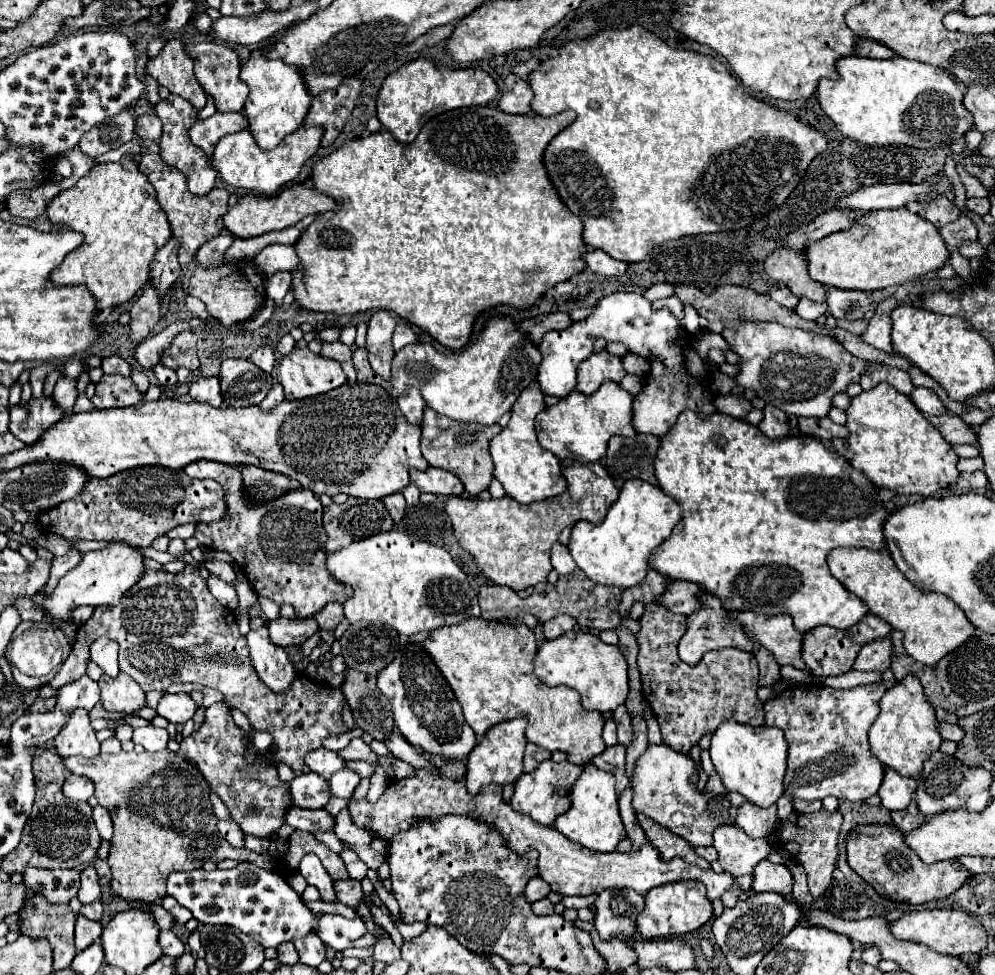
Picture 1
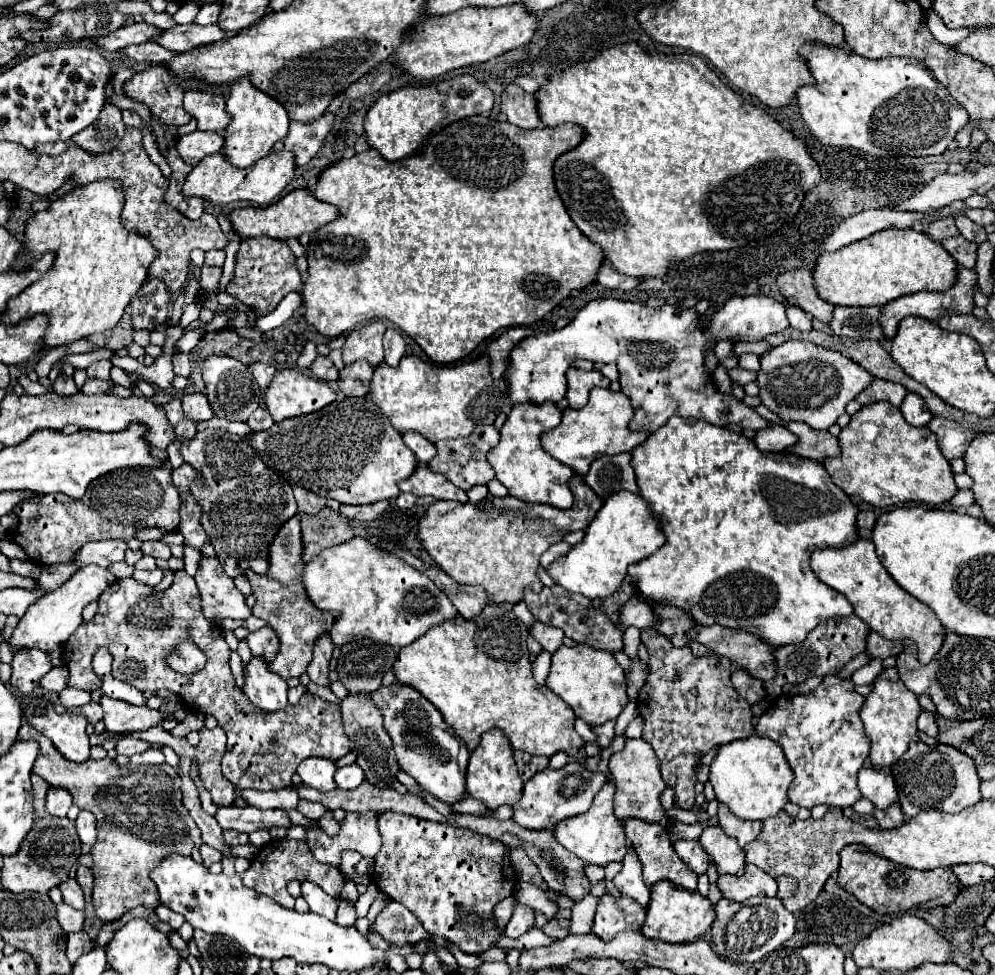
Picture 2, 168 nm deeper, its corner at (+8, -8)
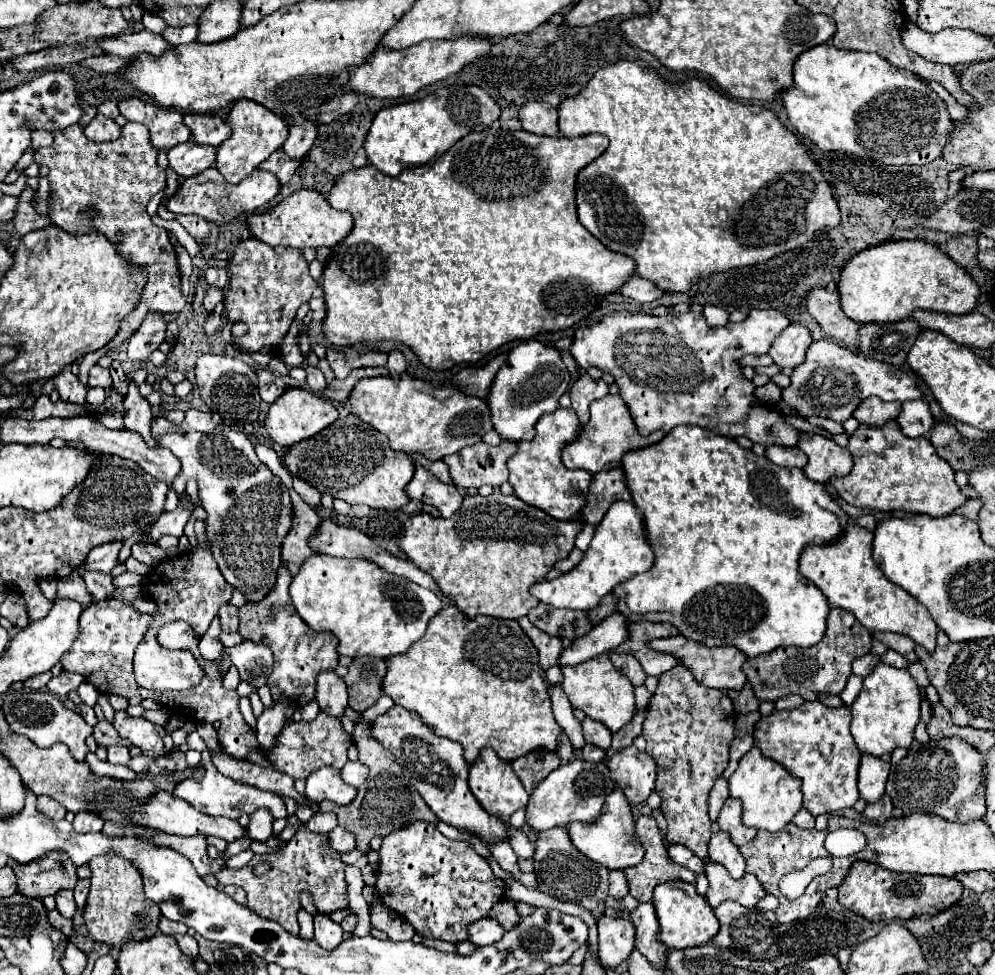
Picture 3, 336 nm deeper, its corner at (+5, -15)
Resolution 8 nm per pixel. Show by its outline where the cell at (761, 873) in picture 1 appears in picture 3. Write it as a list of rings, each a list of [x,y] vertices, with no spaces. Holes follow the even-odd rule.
[[[707,862],[705,876],[709,880],[707,902],[711,904],[711,908],[717,908],[725,900],[733,900],[733,902],[739,902],[741,906],[755,908],[757,902],[767,896],[767,892],[763,890],[763,884],[753,874],[745,874],[743,878],[733,880],[721,864]]]

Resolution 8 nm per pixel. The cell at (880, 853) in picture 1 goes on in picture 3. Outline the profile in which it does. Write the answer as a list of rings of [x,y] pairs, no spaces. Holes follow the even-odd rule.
[[[855,860],[849,868],[839,890],[839,902],[853,910],[855,914],[871,920],[909,920],[915,916],[931,916],[947,910],[955,904],[961,894],[963,886],[955,878],[943,876],[925,876],[925,874],[911,874],[911,872],[891,872],[883,870],[881,866],[865,860]]]

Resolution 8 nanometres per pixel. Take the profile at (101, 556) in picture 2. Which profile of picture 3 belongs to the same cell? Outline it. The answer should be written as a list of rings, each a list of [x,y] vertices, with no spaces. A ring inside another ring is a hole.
[[[189,496],[181,498],[179,506],[173,512],[163,512],[163,516],[159,516],[159,520],[155,520],[155,524],[151,526],[145,542],[157,544],[159,538],[163,538],[163,536],[181,538],[183,536],[183,528],[187,524],[191,512],[193,512],[193,504],[191,504]]]

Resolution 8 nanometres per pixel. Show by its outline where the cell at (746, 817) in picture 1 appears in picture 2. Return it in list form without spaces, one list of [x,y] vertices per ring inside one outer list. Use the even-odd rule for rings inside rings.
[[[718,803],[718,813],[716,815],[718,815],[718,825],[724,827],[724,833],[728,837],[736,839],[740,847],[750,843],[752,837],[756,837],[756,833],[760,833],[760,829],[762,829],[762,821],[744,821],[744,819],[738,819],[728,809],[728,805],[724,805],[724,803]]]

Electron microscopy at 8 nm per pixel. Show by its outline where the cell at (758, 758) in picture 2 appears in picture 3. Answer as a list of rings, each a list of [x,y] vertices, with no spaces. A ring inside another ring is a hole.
[[[753,746],[741,760],[733,776],[729,778],[729,796],[739,798],[743,802],[743,824],[757,828],[757,830],[769,830],[777,832],[785,824],[793,820],[793,816],[801,810],[803,792],[799,780],[795,780],[787,768],[783,768],[779,762],[763,756],[757,746]]]

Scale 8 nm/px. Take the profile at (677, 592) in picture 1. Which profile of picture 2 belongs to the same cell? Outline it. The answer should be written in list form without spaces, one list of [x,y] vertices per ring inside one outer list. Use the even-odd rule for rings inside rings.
[[[632,597],[620,607],[620,623],[624,627],[638,627],[638,629],[648,629],[656,623],[656,615],[652,613],[652,605]]]

